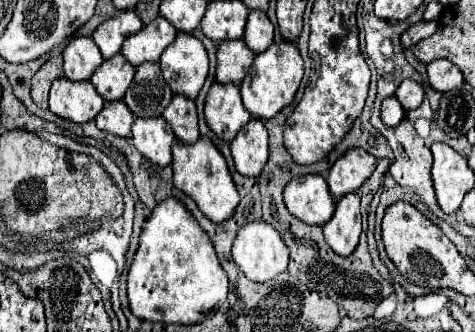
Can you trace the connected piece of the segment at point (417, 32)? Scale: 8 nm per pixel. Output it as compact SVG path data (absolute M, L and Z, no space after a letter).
M421 20L421 22L413 24L413 26L409 26L409 28L401 34L401 46L403 46L403 48L411 48L411 46L415 46L419 40L429 38L435 30L437 30L437 22Z

